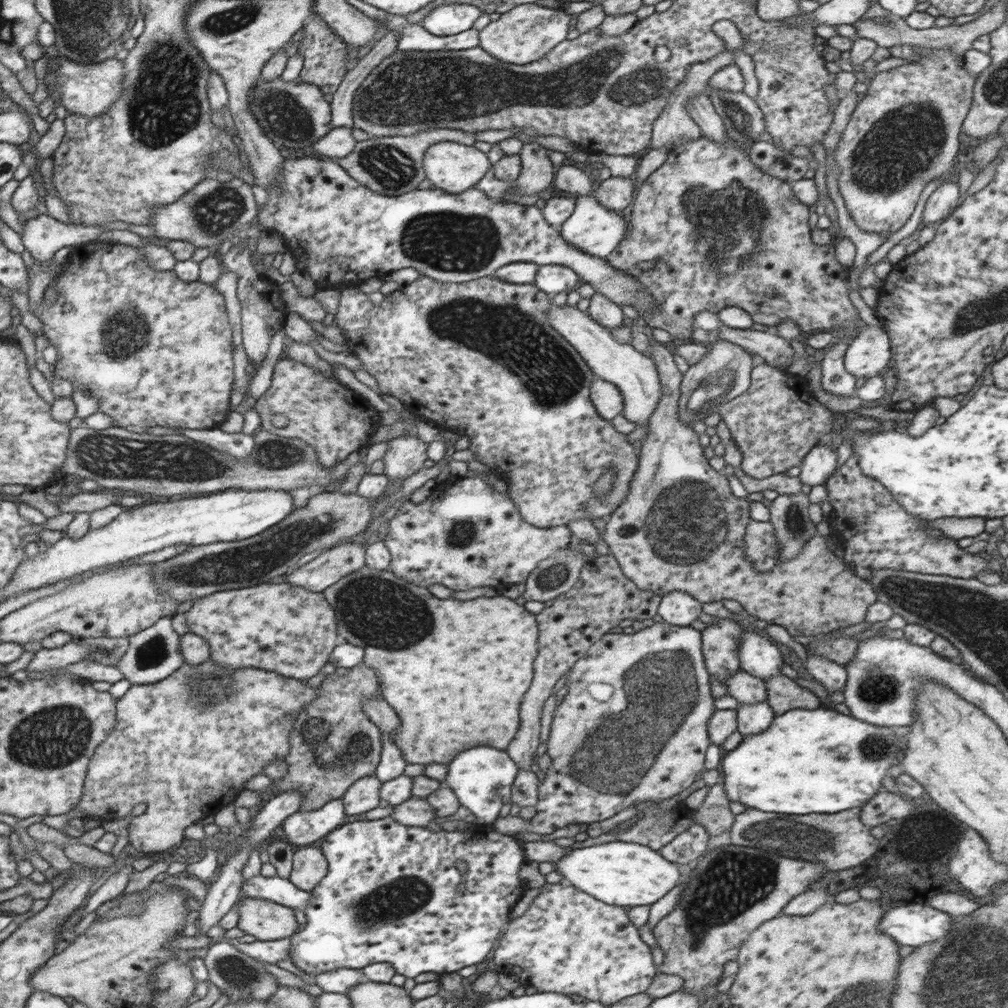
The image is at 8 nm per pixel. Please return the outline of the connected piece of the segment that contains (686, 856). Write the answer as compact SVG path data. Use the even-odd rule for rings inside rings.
M693 823L658 851L669 862L693 865L706 851L708 839L706 828L702 824Z

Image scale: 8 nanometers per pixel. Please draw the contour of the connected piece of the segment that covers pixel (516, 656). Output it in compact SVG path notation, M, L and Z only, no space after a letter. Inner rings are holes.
M366 564L336 581L336 584L326 588L322 594L337 615L337 634L343 642L354 644L354 646L364 650L362 664L376 672L376 676L382 684L382 696L396 710L396 714L400 718L400 728L394 734L392 748L400 749L402 758L406 760L407 764L438 763L446 765L458 752L462 752L466 748L474 748L478 744L494 746L500 750L504 750L510 744L510 740L518 732L520 702L522 702L526 690L530 688L532 674L534 674L532 662L538 654L536 642L539 638L539 626L536 615L528 612L525 606L519 606L515 600L502 598L502 596L498 596L498 598L474 598L474 600L438 600L436 596L430 594L426 587L410 584L396 576L390 569L380 570Z

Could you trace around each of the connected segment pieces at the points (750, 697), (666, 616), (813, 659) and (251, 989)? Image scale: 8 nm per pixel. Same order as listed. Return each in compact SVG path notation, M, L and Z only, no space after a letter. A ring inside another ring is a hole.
M742 669L730 675L725 685L728 695L736 698L739 703L754 704L768 698L765 681Z
M674 590L661 598L657 614L673 626L690 626L703 612L703 604L686 592Z
M810 655L804 662L804 667L814 677L814 680L822 684L830 693L843 692L846 688L846 680L848 680L848 673L846 667L835 664L830 660L818 657L817 655Z
M218 941L208 948L206 958L203 957L204 964L208 970L208 978L221 990L222 993L232 995L233 1002L242 1000L242 996L250 994L254 1000L268 1000L276 990L278 990L278 982L266 969L266 963L256 960L236 949L234 943L230 941Z

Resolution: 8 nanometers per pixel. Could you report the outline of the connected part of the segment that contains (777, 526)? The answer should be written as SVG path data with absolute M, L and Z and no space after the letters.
M807 490L798 492L798 494L780 494L772 502L767 503L770 512L770 522L776 532L776 542L778 542L778 560L792 560L802 552L808 540L812 540L818 535L816 523L808 517L808 506L810 506Z

